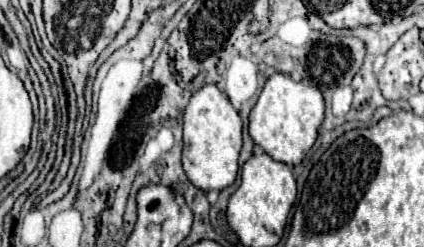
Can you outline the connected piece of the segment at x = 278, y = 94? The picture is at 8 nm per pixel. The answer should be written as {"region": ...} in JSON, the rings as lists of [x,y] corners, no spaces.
{"region":[[[275,73],[267,79],[257,105],[249,113],[249,135],[255,145],[259,145],[275,161],[289,167],[299,165],[305,153],[313,147],[317,139],[317,129],[323,123],[325,103],[317,87],[309,87],[293,81],[289,75]]]}

